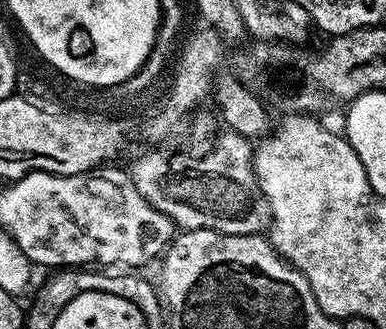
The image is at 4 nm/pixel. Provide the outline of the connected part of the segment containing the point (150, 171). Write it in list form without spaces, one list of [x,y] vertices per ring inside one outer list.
[[[225,132],[219,138],[208,150],[198,153],[198,158],[192,158],[189,154],[164,154],[161,148],[150,149],[153,151],[143,155],[131,169],[135,188],[156,210],[172,220],[178,231],[214,230],[224,234],[261,234],[269,224],[269,205],[253,171],[254,147],[250,139],[237,133]]]

